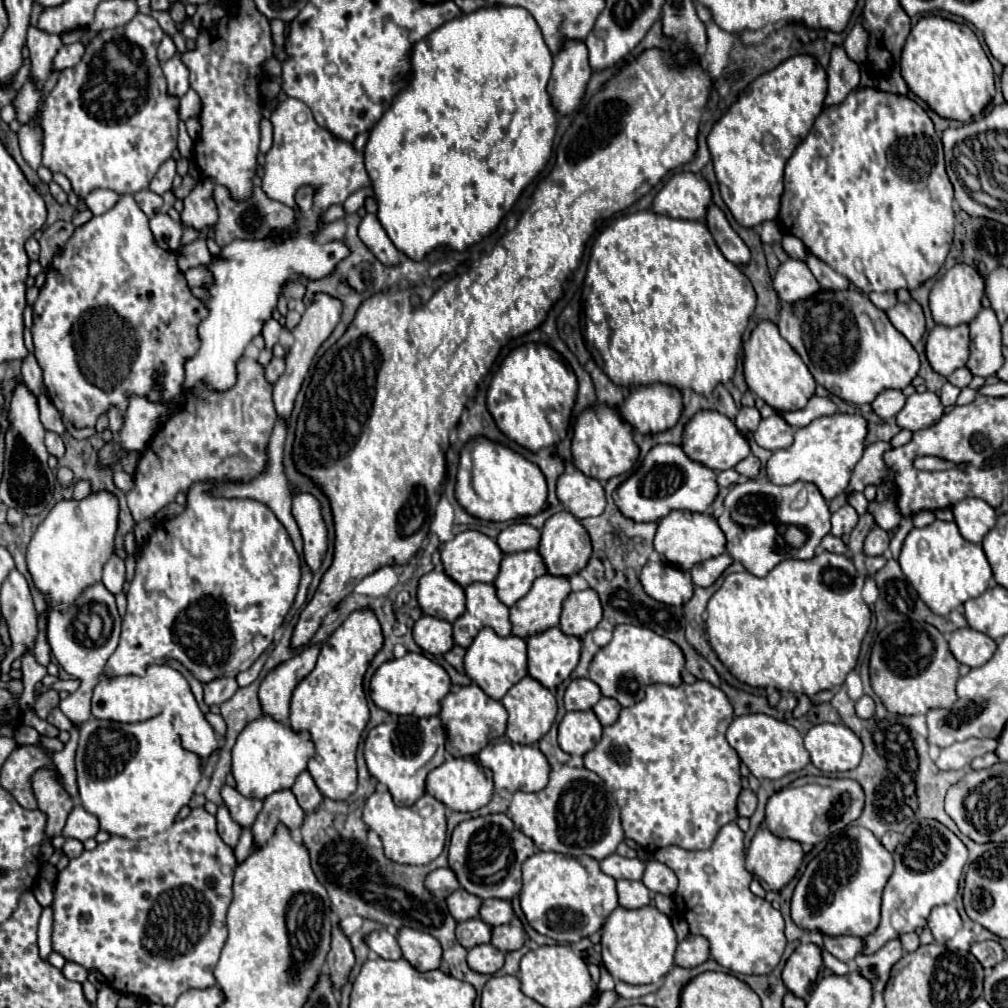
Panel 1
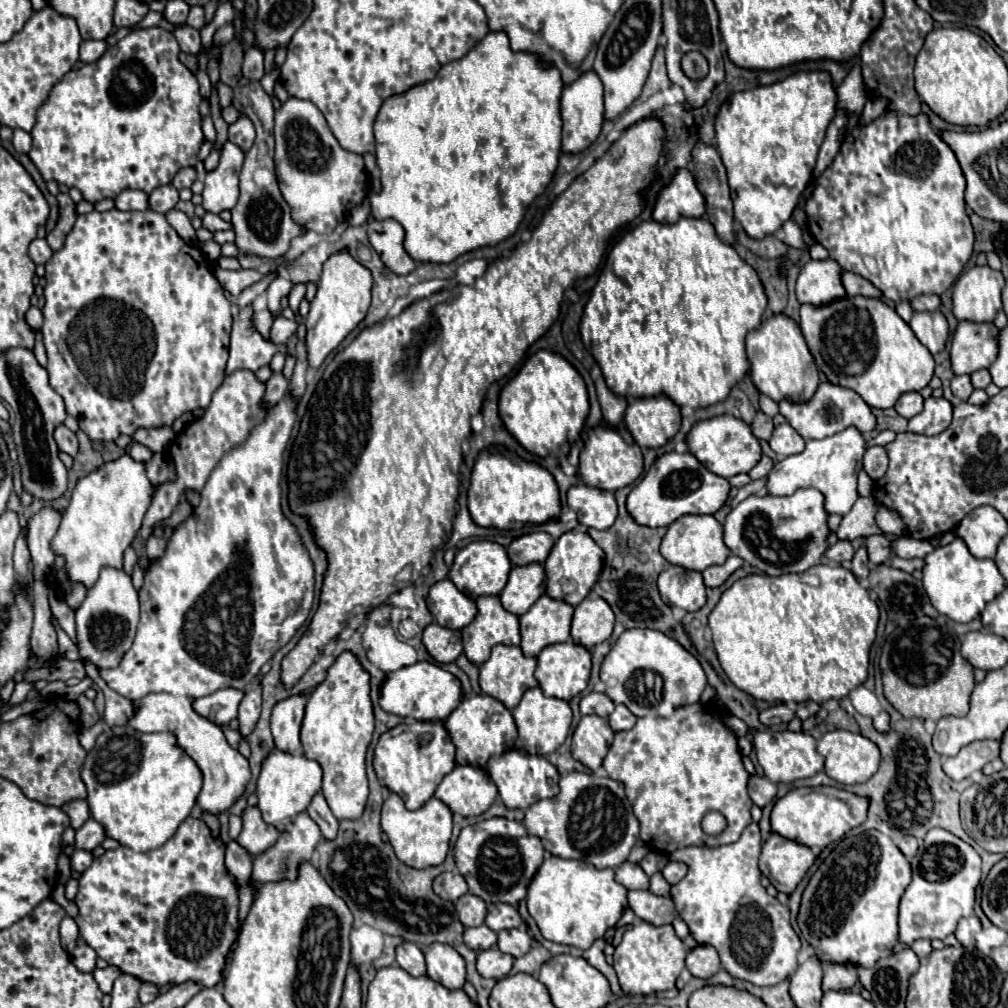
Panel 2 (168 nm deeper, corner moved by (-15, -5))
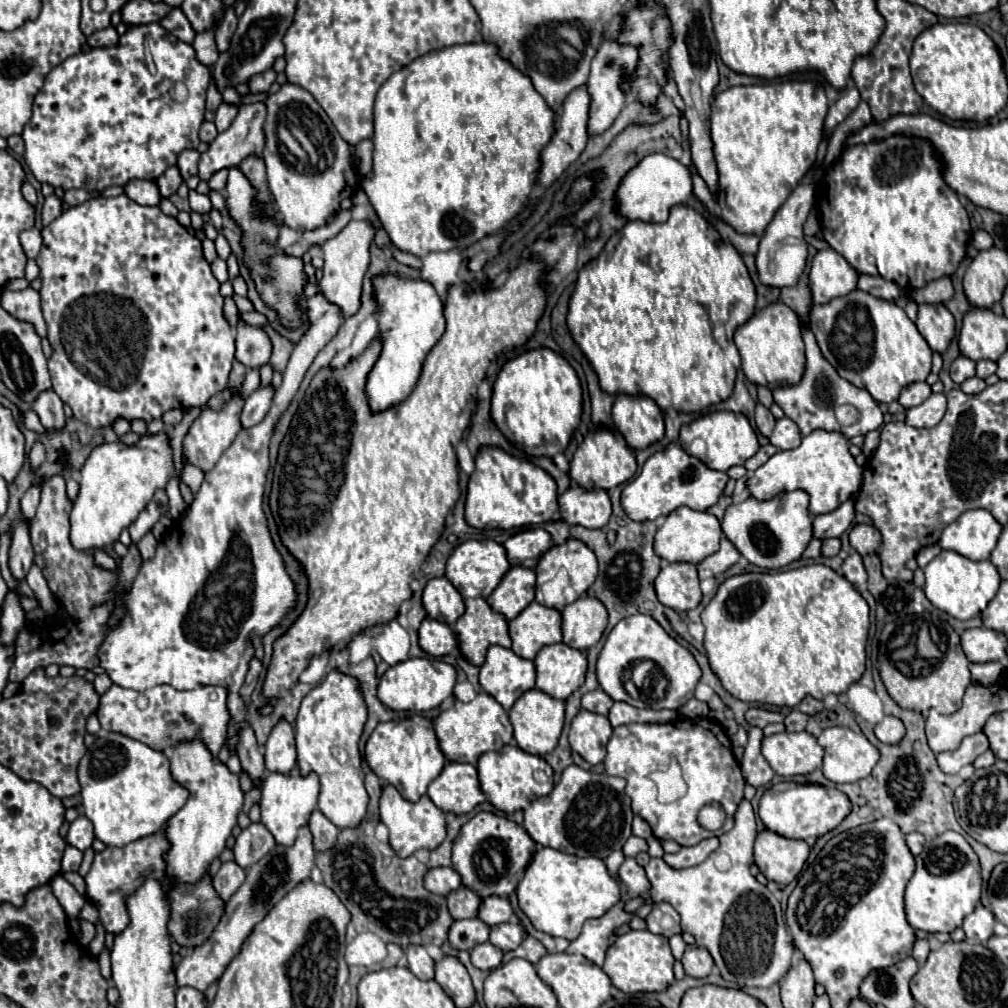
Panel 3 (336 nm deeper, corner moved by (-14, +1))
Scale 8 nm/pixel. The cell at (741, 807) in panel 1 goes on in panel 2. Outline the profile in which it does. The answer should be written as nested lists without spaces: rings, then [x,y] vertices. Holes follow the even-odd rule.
[[[750,775],[748,777],[748,793],[750,793],[750,799],[758,805],[758,807],[764,807],[768,801],[774,799],[776,795],[776,785],[766,779],[766,777],[760,777],[760,775]]]

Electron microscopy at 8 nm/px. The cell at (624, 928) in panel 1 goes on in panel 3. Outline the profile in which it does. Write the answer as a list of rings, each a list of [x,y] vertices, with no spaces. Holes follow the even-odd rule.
[[[643,929],[643,931],[629,931],[615,939],[615,943],[607,951],[603,971],[611,977],[613,985],[623,993],[665,991],[673,983],[673,963],[675,957],[671,955],[667,937]]]

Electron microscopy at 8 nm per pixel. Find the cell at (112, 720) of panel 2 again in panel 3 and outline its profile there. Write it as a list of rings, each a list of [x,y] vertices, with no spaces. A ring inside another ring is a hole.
[[[111,685],[111,689],[101,697],[97,717],[105,731],[117,731],[129,735],[159,751],[171,749],[171,745],[179,741],[187,741],[191,727],[193,735],[203,737],[203,741],[207,741],[207,747],[215,755],[219,753],[225,741],[227,725],[231,721],[231,713],[227,709],[227,689],[213,685],[199,687],[193,691],[177,691],[171,689],[169,685],[157,685],[145,689],[143,693]]]

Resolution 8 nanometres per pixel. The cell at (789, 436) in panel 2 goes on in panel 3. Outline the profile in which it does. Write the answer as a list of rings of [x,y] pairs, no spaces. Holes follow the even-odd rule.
[[[783,417],[783,419],[777,421],[769,441],[777,449],[795,449],[795,447],[801,445],[801,431],[789,417]]]

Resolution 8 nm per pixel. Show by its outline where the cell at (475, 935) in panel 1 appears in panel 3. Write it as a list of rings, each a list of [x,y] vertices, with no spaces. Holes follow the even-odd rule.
[[[479,919],[455,921],[449,929],[449,941],[455,949],[471,951],[475,945],[489,941],[489,931],[491,927]]]

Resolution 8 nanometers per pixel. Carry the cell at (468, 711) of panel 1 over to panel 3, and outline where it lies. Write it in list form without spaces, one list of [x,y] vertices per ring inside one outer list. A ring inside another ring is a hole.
[[[483,691],[469,703],[455,701],[449,709],[439,713],[439,717],[433,723],[435,723],[439,747],[445,753],[445,757],[449,757],[451,761],[467,761],[471,765],[477,765],[483,753],[499,751],[501,747],[513,741],[513,727],[507,711],[489,693]]]

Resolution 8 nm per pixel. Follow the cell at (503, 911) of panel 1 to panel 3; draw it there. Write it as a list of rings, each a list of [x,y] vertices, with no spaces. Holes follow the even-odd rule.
[[[487,897],[483,899],[481,907],[479,907],[479,919],[485,921],[489,927],[507,923],[513,915],[513,907],[509,903],[509,899],[505,897]]]

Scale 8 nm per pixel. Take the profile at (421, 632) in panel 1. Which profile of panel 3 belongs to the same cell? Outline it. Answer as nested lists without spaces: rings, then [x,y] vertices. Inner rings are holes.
[[[427,617],[419,627],[419,645],[425,653],[433,657],[443,657],[457,647],[457,637],[451,625]]]

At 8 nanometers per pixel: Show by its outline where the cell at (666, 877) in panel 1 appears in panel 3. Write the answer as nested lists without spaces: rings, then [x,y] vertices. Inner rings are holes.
[[[711,837],[707,841],[701,841],[699,845],[681,847],[679,853],[665,853],[663,861],[673,869],[685,869],[685,867],[691,867],[691,865],[705,861],[717,847],[719,847],[717,837]]]

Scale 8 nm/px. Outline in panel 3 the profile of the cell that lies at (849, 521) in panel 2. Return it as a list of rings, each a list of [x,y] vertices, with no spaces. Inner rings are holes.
[[[847,499],[843,505],[839,505],[839,509],[825,513],[825,515],[817,515],[813,519],[813,535],[819,539],[827,539],[827,537],[841,537],[855,519],[855,501]]]

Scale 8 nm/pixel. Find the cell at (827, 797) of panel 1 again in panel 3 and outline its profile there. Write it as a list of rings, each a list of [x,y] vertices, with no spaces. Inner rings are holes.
[[[793,781],[777,783],[767,789],[759,801],[759,817],[769,831],[775,831],[789,839],[804,840],[809,847],[815,845],[819,837],[833,831],[851,813],[849,797],[835,789],[823,785],[801,785]]]

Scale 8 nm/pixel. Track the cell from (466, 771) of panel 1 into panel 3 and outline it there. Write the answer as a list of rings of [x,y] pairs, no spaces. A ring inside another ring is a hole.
[[[449,761],[441,775],[429,785],[427,795],[445,813],[469,813],[487,797],[481,791],[477,767]]]

